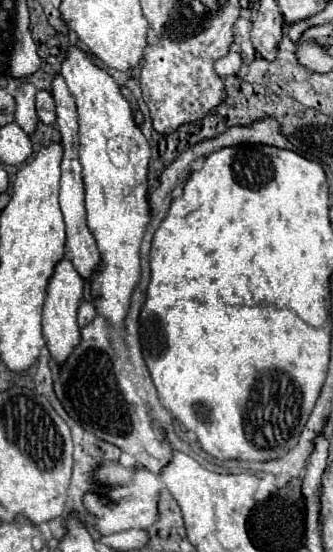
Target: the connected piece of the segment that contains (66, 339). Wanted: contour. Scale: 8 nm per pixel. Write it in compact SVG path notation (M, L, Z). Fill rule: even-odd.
M62 259L56 265L54 275L50 279L48 295L46 295L46 301L44 301L44 315L42 315L42 331L44 331L46 347L50 351L52 361L58 367L70 357L70 353L80 343L80 327L76 323L76 311L78 311L80 301L82 301L82 291L84 291L82 277L74 271L74 267L72 267L72 263L68 259Z

